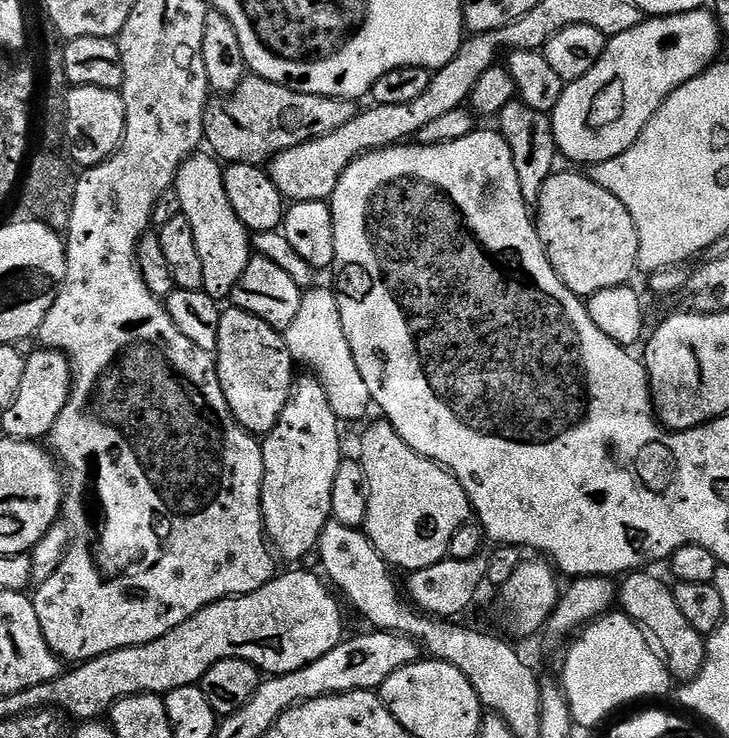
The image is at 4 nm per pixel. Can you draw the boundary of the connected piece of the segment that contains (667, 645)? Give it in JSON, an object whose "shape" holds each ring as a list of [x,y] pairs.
{"shape":[[[637,570],[625,575],[618,584],[618,608],[625,616],[630,617],[633,622],[643,628],[650,637],[651,643],[658,649],[663,661],[668,665],[668,675],[676,682],[687,682],[693,680],[702,670],[704,665],[704,649],[706,647],[705,637],[690,622],[686,622],[682,610],[678,610],[678,602],[674,602],[674,594],[669,585],[664,585],[656,576],[651,576],[651,571]]]}

